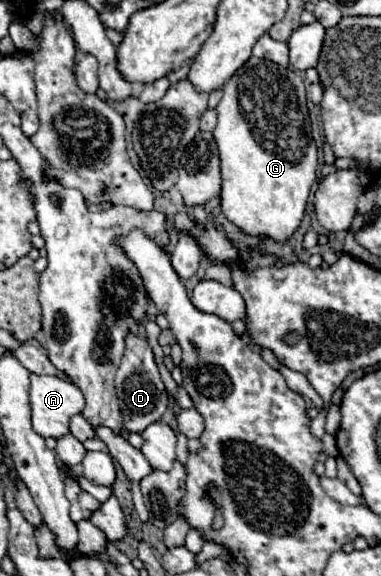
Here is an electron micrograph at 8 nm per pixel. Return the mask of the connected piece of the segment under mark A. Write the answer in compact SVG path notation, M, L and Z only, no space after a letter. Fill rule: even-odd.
M30 373L30 407L32 407L32 429L42 437L60 439L68 433L68 423L74 413L80 413L84 405L82 391L72 383L52 375Z

